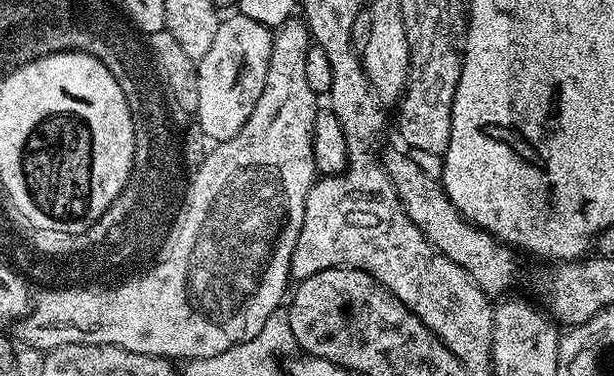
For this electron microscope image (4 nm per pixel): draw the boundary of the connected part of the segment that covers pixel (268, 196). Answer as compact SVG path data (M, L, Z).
M291 16L283 26L273 31L274 39L268 56L268 68L264 76L264 88L260 92L260 98L252 108L252 114L240 132L229 138L227 142L219 142L213 148L214 151L198 166L198 171L189 175L186 184L186 193L182 196L182 202L178 206L170 230L156 253L156 261L151 270L143 272L139 278L130 278L119 286L110 286L107 290L90 290L89 285L67 285L65 288L46 288L43 294L33 299L28 313L17 323L18 334L26 346L34 350L45 352L55 350L68 344L96 344L97 346L115 346L124 348L128 352L137 354L151 354L157 358L171 360L189 360L192 358L207 358L208 356L220 356L220 352L228 352L228 348L238 345L239 342L247 342L255 338L264 328L264 320L272 316L283 305L291 285L290 261L292 260L292 248L296 248L296 240L300 236L300 224L304 220L304 204L308 200L308 192L314 187L316 171L314 169L314 153L312 152L312 128L316 120L316 112L320 109L319 99L308 88L308 79L304 73L304 56L308 56L308 48L312 44L310 29L301 17Z

